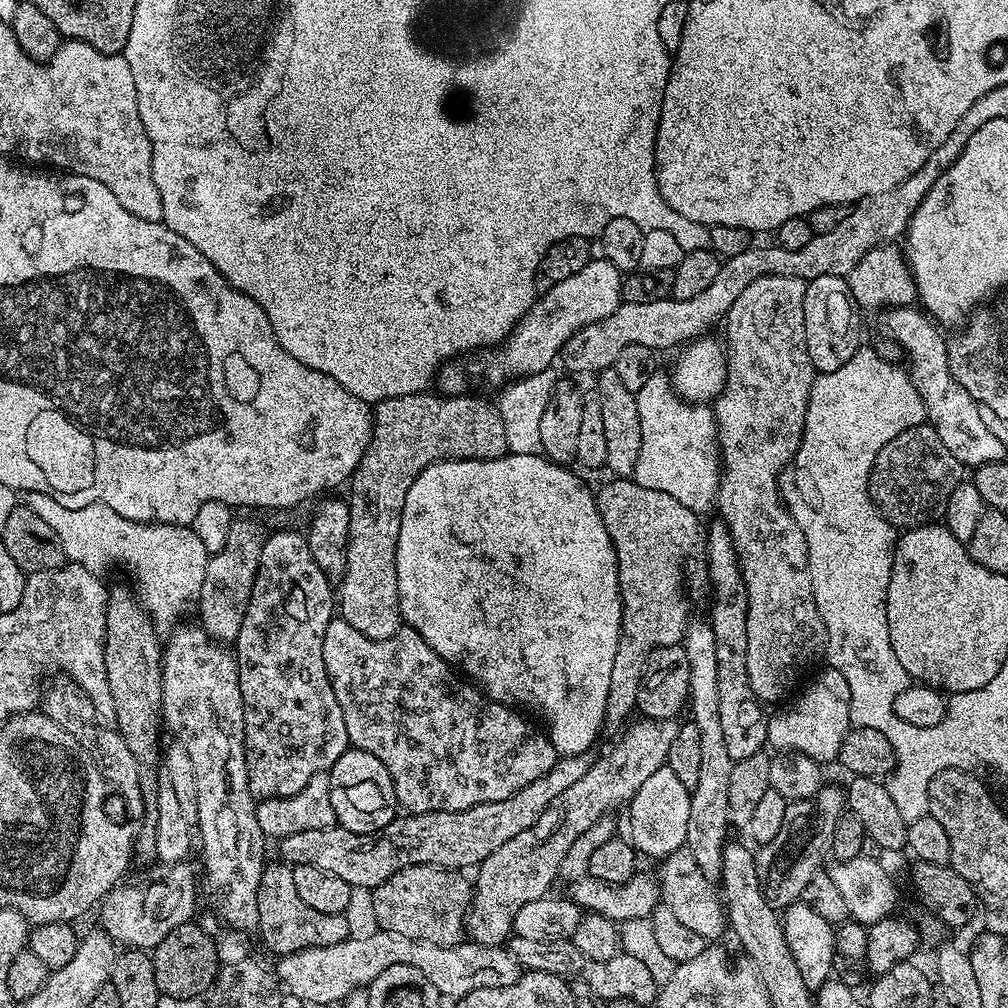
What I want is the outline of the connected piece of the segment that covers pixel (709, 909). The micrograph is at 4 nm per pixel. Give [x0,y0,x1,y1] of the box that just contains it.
[659,846,726,942]

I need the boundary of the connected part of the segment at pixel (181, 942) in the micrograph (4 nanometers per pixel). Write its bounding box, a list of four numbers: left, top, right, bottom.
[151,922,216,1000]

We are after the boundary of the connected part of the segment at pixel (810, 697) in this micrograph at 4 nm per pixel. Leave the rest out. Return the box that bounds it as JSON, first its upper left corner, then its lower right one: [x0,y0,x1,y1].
[768,666,853,762]

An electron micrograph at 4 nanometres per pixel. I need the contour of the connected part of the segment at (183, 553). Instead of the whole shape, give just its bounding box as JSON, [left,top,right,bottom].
[26,492,210,633]

